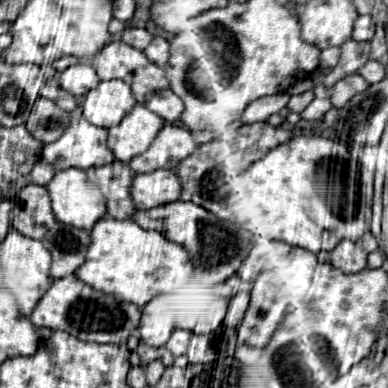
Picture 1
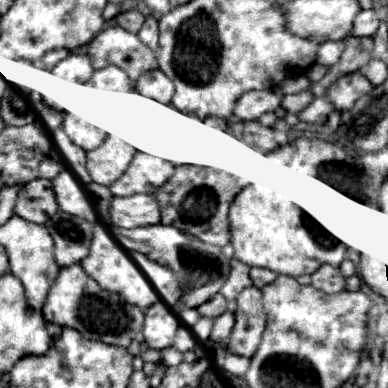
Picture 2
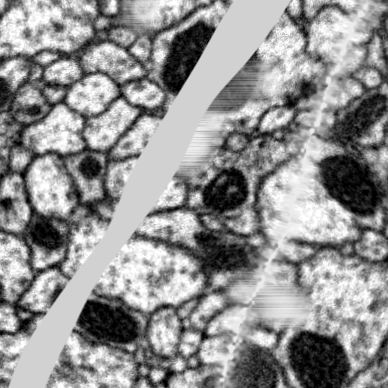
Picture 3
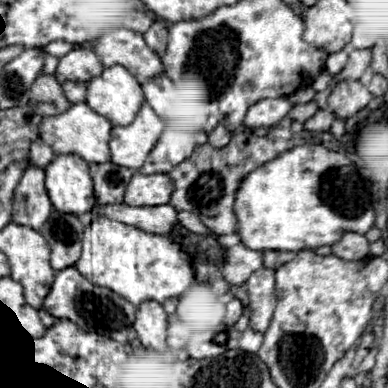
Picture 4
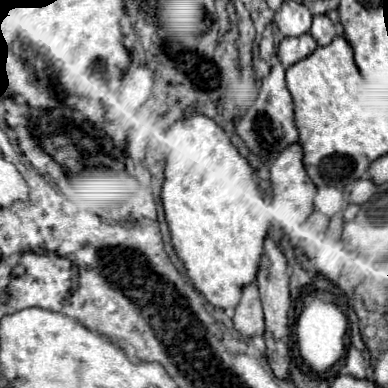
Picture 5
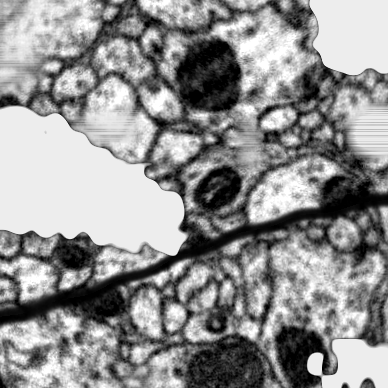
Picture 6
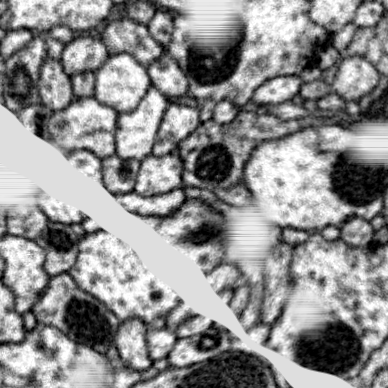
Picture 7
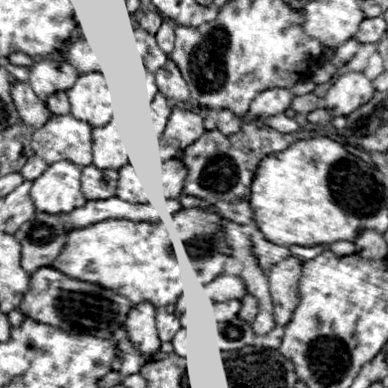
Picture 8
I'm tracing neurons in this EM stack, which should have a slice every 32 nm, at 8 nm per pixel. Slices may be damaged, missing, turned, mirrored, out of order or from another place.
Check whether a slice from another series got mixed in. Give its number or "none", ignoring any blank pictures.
5

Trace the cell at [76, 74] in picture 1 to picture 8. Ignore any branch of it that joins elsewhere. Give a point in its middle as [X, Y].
[51, 76]

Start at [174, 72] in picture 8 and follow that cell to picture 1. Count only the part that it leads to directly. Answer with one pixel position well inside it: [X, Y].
[165, 103]

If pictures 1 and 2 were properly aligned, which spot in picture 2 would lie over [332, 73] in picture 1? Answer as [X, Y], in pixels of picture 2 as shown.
[333, 72]

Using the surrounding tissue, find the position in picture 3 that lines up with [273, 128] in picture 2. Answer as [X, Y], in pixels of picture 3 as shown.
[286, 140]

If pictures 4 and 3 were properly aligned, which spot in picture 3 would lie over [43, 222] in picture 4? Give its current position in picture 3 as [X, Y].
[24, 227]

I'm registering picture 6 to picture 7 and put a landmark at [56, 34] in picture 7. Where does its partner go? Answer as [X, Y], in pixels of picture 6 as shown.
[44, 68]

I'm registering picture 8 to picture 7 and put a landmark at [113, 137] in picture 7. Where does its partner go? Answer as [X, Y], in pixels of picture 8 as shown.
[90, 148]

